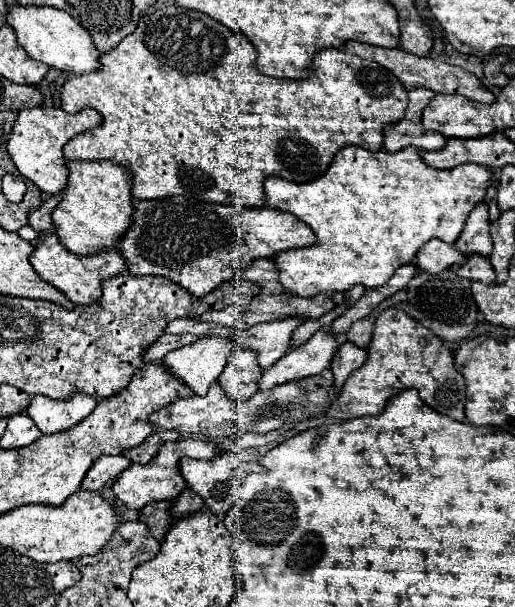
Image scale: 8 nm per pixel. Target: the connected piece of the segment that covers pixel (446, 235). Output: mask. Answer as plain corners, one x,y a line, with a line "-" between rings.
345,146
341,152
337,152
325,176
313,182
293,184
283,178
269,178
265,182
267,206
281,212
291,212
293,216
307,222
317,236
315,246
277,254
275,264
279,268
279,280
283,288
303,298
321,292
345,292
357,284
365,286
367,290
379,288
393,276
399,266
411,264
419,248
431,238
453,244
459,238
467,216
479,202
483,202
487,188
497,184
497,178
487,166
461,164
453,170
437,170
425,164
421,158
421,150
413,146
395,154
385,150
369,152
365,148

